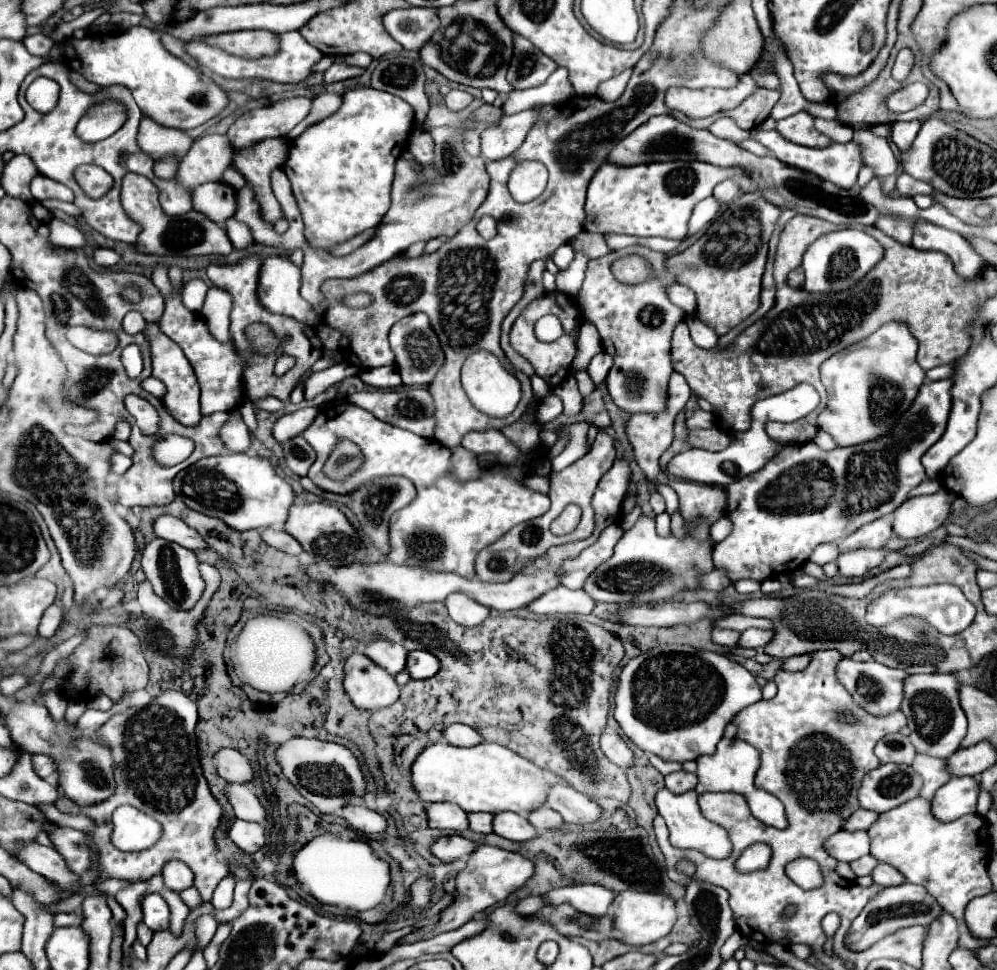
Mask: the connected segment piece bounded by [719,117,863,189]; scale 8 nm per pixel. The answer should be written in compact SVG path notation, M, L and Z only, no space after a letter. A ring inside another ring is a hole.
M723 117L719 119L719 137L723 139L729 139L733 143L739 143L739 141L745 141L745 139L755 139L759 141L761 145L765 145L779 161L783 161L785 165L791 165L791 167L799 167L803 171L809 171L809 173L815 173L817 177L823 177L825 181L833 181L833 185L839 185L843 189L849 189L855 185L857 181L857 173L863 165L861 161L861 151L859 151L859 145L855 145L853 141L849 143L831 143L823 149L811 149L811 147L801 147L801 145L791 145L791 141L783 139L777 130L773 129L770 131L765 131L755 127L751 131L743 131L739 129L729 117Z

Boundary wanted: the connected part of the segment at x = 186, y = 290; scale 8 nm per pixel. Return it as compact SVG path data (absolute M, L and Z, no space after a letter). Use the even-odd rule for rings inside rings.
M195 278L183 285L182 302L189 310L200 312L209 287L201 279Z

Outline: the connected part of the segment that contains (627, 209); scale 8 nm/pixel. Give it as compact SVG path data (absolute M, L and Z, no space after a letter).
M671 161L635 167L615 167L603 163L589 181L585 201L587 233L599 235L637 235L637 237L667 237L683 239L689 229L693 207L705 197L713 195L713 187L725 179L737 177L741 169L713 167L701 161Z

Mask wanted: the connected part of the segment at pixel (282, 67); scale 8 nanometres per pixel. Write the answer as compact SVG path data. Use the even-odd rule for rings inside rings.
M287 31L279 33L279 53L275 57L259 57L259 59L245 59L235 57L229 53L223 53L219 47L207 45L207 43L185 43L187 55L191 55L199 65L211 69L213 73L227 77L227 79L265 79L265 81L277 81L277 83L299 83L305 81L311 75L311 67L321 61L323 53L303 41L299 31Z

